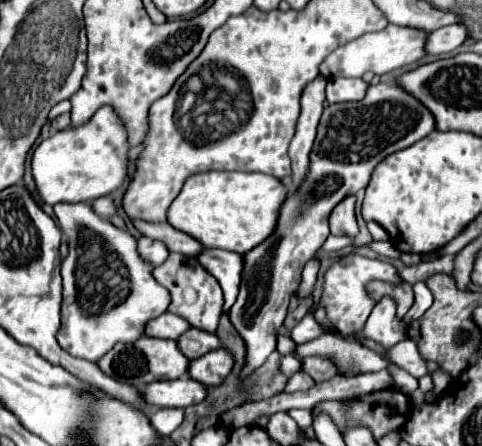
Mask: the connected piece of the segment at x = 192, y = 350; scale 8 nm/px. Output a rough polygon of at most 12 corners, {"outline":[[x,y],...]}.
{"outline":[[189,328],[177,340],[187,358],[199,358],[221,346],[217,334]]}

